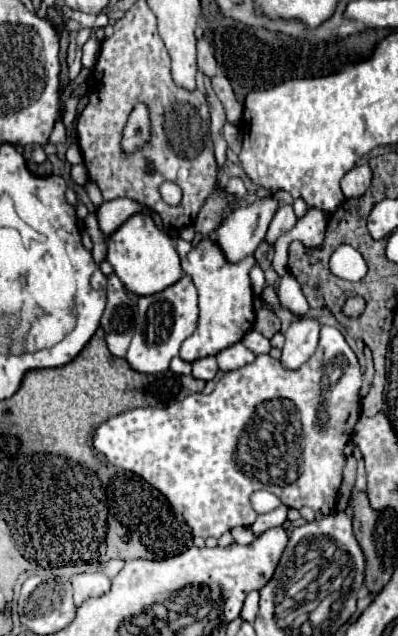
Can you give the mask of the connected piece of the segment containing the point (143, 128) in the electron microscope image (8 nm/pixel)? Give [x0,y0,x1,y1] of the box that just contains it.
[122,105,150,151]

